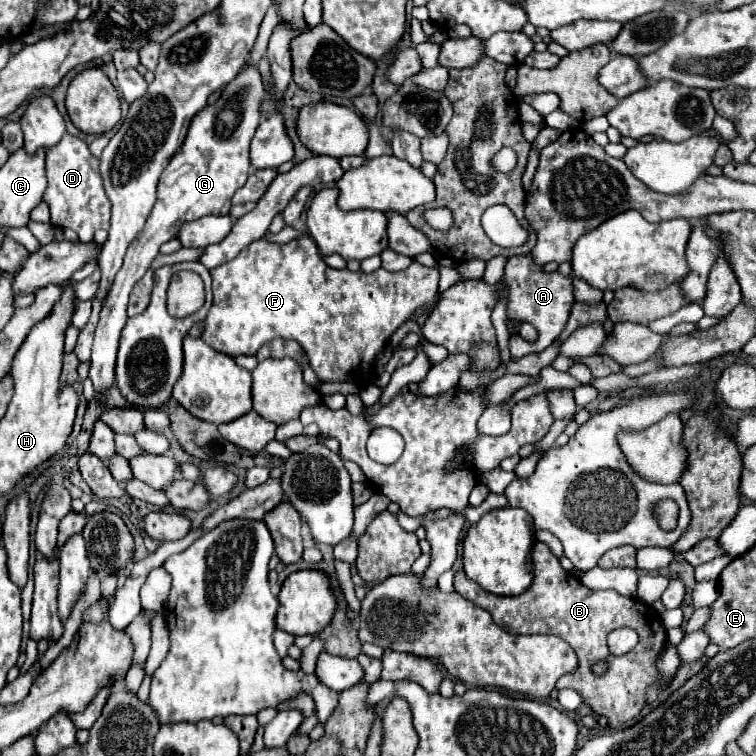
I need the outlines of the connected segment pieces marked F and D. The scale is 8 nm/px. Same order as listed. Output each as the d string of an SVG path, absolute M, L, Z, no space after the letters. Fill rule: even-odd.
M302 234L300 238L294 238L286 244L276 244L276 242L270 242L266 238L250 244L248 248L244 248L234 260L230 260L228 264L222 264L214 270L210 270L210 276L212 276L212 292L214 292L214 302L212 302L212 308L206 316L206 322L204 322L204 330L202 330L202 340L218 350L218 352L224 352L224 354L230 354L230 356L240 356L240 354L256 354L258 348L274 338L292 338L296 340L308 354L310 358L310 366L312 370L316 372L316 376L320 378L320 382L356 382L360 386L367 387L373 380L372 373L370 370L372 368L372 360L376 358L376 354L386 346L392 336L392 332L396 332L406 320L408 316L424 306L426 302L430 302L436 294L438 294L438 268L428 268L428 266L422 266L418 262L412 262L410 268L406 270L400 270L400 272L388 272L384 268L378 268L376 272L370 272L370 274L364 274L364 272L350 272L350 270L334 270L330 268L324 258L320 256L318 252L318 246L314 244L314 240L308 236L308 234Z
M64 134L60 144L46 152L48 188L44 192L44 202L50 206L50 222L75 231L82 242L90 242L98 228L110 228L110 200L102 188L98 164L100 160L92 156L88 144L82 138L70 134ZM64 213L69 213L70 216L63 224Z

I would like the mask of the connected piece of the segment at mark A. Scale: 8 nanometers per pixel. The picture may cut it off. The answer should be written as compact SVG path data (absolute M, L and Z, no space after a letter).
M514 256L508 260L508 264L504 268L502 284L504 284L504 290L496 290L496 296L498 296L498 300L502 300L506 294L508 318L518 320L518 322L530 322L538 330L538 340L534 340L534 342L528 342L520 335L510 337L508 348L510 348L512 358L522 358L526 354L542 352L544 348L550 346L552 340L556 340L556 336L564 330L564 326L568 322L570 308L574 306L572 278L560 276L558 272L552 272L552 274L542 272L542 268L536 266L530 256Z

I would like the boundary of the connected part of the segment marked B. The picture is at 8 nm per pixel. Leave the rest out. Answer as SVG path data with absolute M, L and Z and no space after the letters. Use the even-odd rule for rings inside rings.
M536 542L532 548L532 568L534 568L534 580L530 588L518 596L490 594L482 590L476 582L468 580L462 570L458 570L454 576L454 588L458 594L468 598L476 606L486 608L492 620L510 632L554 634L564 642L568 642L578 656L578 668L570 672L570 676L562 676L556 688L576 690L582 696L582 702L594 714L608 718L608 726L612 730L622 730L626 722L630 722L640 714L640 710L644 708L644 692L658 678L656 660L666 640L666 632L658 610L636 598L626 598L616 590L590 590L582 586L574 574L568 574L560 566L558 558L554 558L548 546L542 542ZM624 626L636 630L640 642L632 652L624 656L614 656L606 646L606 636L612 630ZM598 660L606 662L606 672L600 676L592 672L592 664Z

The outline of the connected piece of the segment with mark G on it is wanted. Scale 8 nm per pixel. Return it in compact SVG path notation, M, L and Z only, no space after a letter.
M244 66L242 72L222 90L220 100L206 106L202 112L194 116L182 150L164 168L158 182L158 200L150 212L150 218L146 220L146 226L142 228L142 232L134 238L134 244L130 244L124 256L124 264L114 278L114 286L102 304L100 322L94 334L90 370L88 370L88 378L92 380L96 394L104 394L114 384L118 338L128 320L126 316L128 296L134 284L140 280L140 276L150 268L152 260L158 256L160 244L174 238L178 234L178 228L186 220L194 220L206 214L216 214L216 216L228 214L234 192L246 184L250 174L248 146L260 124L258 106L264 100L264 96L266 94L262 88L260 72L252 66Z

